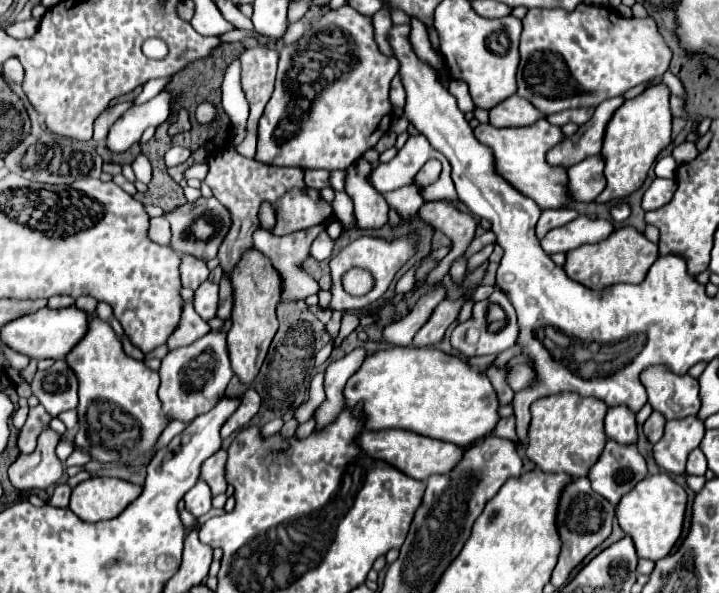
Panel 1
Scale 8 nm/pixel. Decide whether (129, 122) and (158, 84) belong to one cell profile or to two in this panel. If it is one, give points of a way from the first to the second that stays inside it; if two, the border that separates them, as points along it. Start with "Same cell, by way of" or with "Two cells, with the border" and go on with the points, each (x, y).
Two cells, with the border (134, 105), (141, 106), (147, 103), (148, 101), (152, 100), (154, 97), (156, 97), (157, 94), (159, 94), (159, 92), (164, 91)

